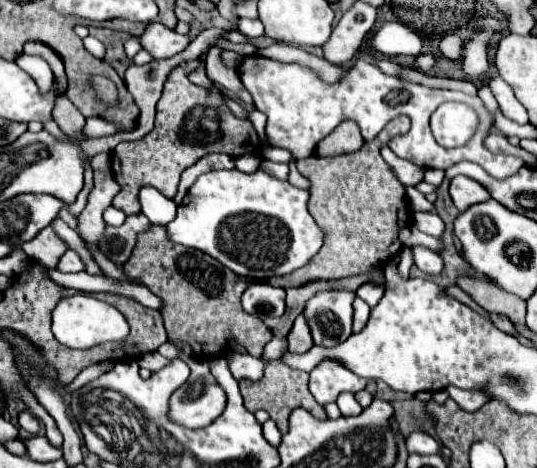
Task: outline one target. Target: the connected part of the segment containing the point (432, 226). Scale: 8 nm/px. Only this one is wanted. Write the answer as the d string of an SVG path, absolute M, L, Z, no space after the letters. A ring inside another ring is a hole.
M414 212L414 224L418 230L440 238L444 232L444 222L436 212Z

